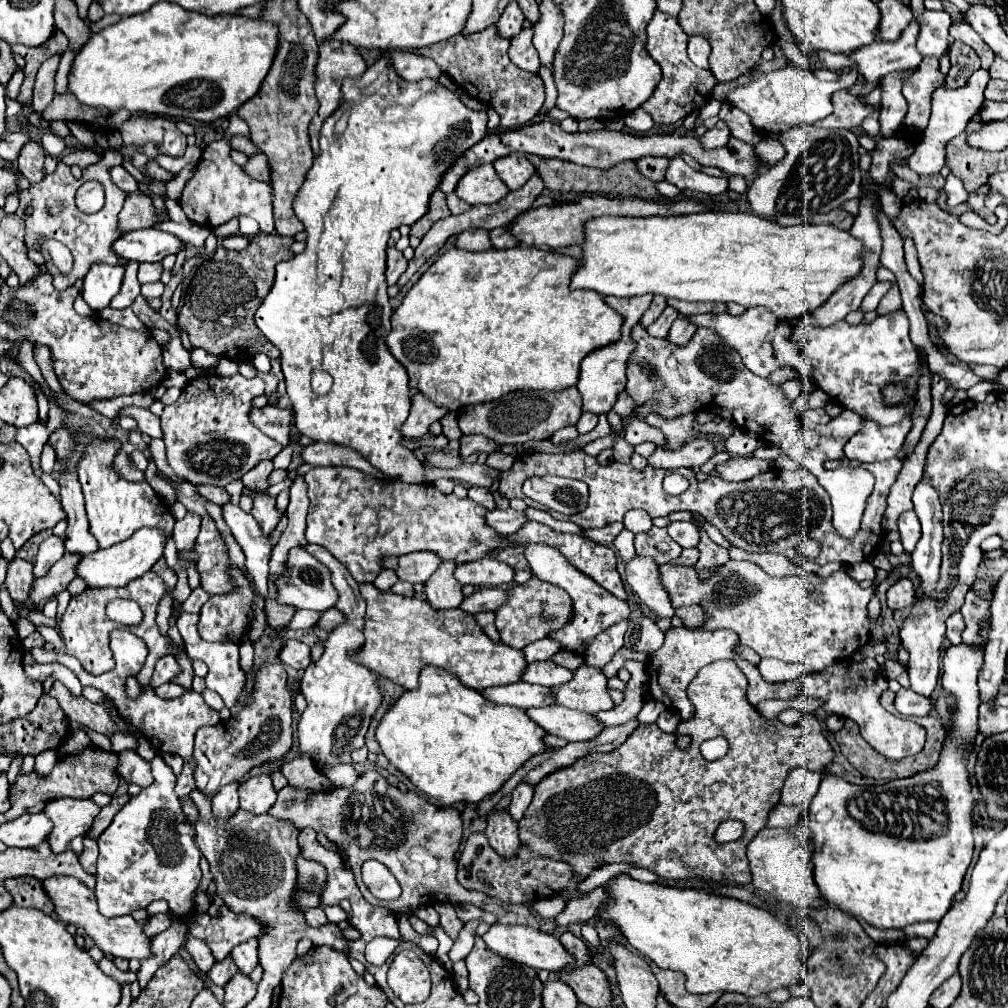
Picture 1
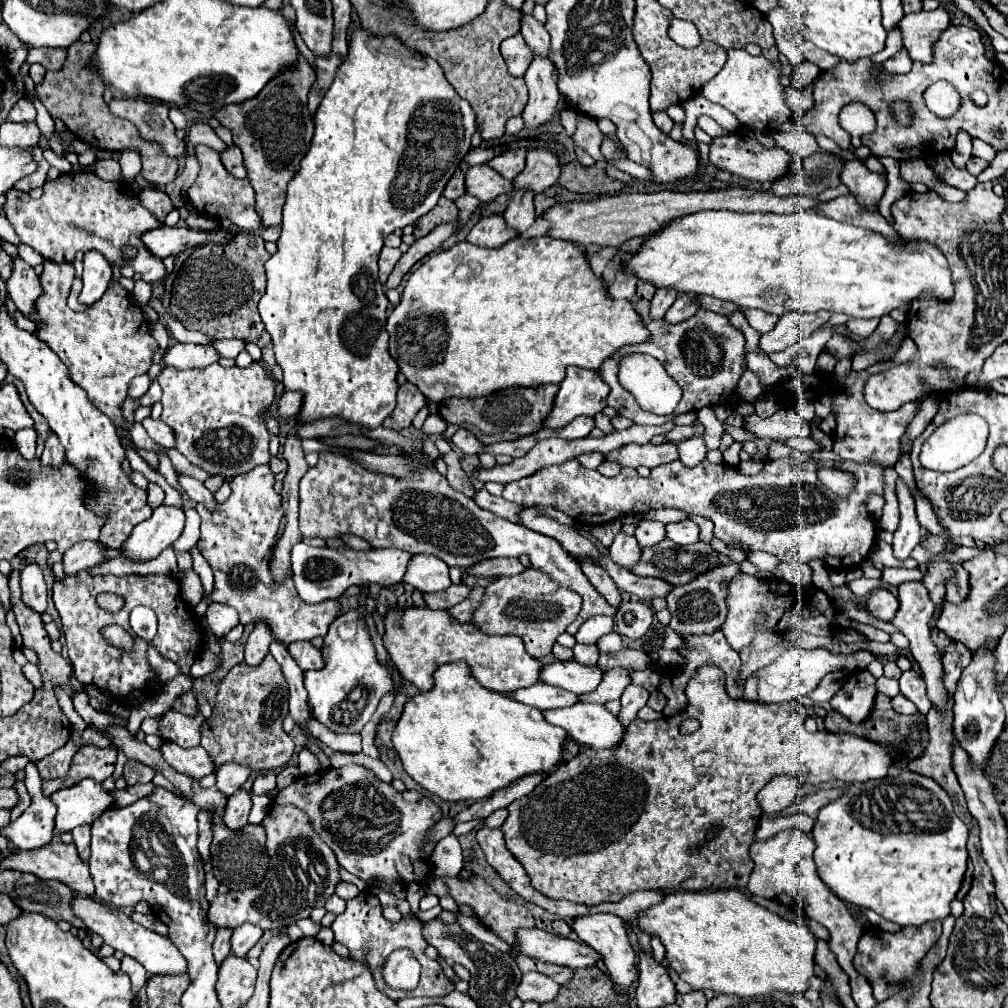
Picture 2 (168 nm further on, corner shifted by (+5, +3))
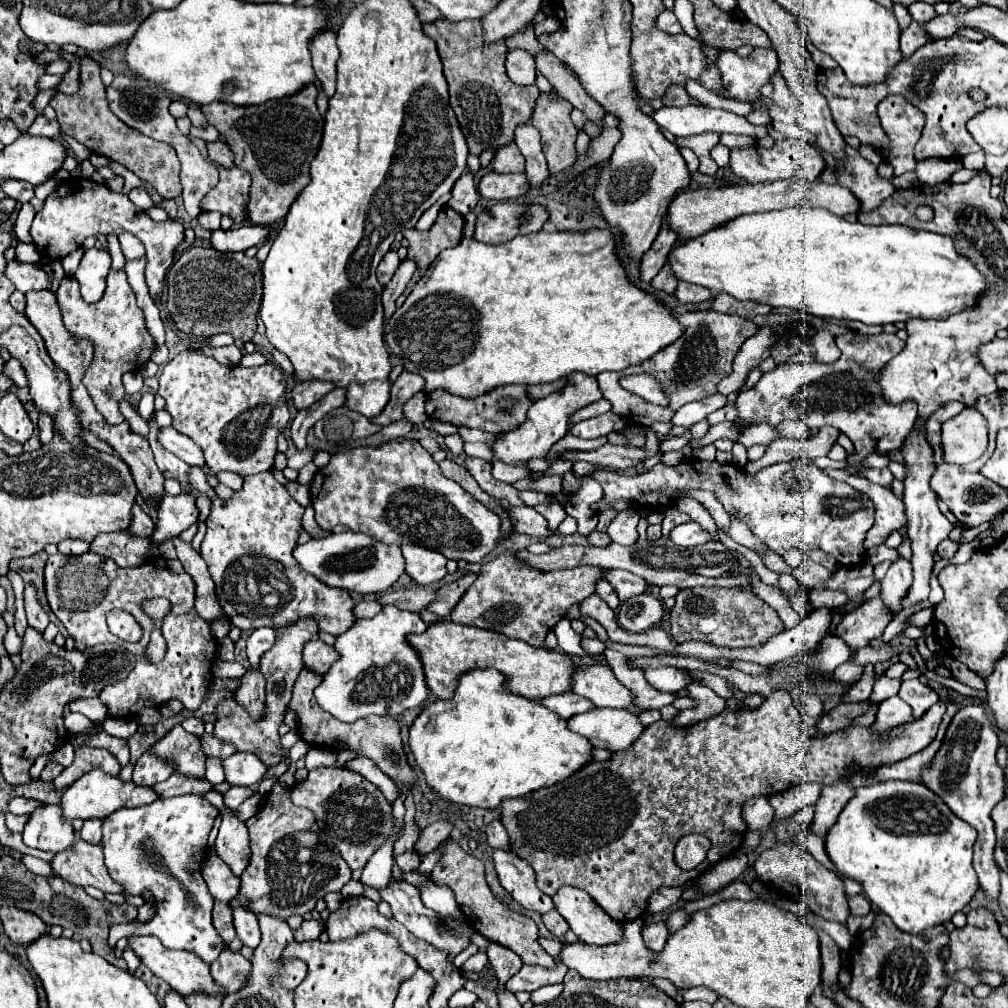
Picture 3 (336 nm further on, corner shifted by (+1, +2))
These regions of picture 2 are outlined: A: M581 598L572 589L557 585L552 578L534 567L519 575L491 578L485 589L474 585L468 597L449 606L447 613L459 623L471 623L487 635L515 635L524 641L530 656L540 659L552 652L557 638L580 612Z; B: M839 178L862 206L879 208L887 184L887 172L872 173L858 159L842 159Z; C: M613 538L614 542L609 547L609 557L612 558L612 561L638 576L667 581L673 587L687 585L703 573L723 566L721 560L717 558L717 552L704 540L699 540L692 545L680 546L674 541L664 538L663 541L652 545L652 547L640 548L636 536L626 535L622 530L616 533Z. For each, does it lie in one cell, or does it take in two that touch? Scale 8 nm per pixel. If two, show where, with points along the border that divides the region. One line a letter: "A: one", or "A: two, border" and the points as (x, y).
A: two, border (484, 589), (480, 600), (471, 612), (471, 622)
B: one
C: two, border (641, 548), (639, 559), (627, 570)

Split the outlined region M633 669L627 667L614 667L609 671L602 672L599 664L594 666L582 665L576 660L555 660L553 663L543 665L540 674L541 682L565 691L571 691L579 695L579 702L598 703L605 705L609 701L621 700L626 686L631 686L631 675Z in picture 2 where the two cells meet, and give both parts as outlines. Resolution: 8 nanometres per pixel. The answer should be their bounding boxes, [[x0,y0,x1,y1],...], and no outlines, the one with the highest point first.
[[540,660,603,696],[579,667,633,705]]

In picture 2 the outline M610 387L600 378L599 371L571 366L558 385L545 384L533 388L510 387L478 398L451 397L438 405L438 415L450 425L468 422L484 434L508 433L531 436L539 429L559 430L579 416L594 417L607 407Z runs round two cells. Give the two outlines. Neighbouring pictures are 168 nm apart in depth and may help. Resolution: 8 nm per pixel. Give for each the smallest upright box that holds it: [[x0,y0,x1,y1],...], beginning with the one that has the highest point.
[[541,366,610,430],[438,384,558,436]]

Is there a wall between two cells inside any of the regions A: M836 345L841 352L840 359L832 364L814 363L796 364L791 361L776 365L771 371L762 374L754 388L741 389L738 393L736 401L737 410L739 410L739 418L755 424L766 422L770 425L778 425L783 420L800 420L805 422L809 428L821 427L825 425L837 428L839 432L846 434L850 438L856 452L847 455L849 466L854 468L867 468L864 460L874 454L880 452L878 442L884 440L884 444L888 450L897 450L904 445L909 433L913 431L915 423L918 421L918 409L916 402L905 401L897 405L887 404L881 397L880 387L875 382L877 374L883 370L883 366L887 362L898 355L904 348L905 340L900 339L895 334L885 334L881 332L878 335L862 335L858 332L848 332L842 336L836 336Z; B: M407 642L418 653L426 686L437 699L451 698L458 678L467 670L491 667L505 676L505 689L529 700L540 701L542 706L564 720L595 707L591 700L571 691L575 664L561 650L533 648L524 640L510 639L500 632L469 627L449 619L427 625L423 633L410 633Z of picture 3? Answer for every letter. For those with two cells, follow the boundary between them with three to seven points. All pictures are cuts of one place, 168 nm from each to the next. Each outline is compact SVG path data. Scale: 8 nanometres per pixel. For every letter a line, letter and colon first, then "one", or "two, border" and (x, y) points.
A: one
B: two, border (570, 691), (547, 695), (539, 700)

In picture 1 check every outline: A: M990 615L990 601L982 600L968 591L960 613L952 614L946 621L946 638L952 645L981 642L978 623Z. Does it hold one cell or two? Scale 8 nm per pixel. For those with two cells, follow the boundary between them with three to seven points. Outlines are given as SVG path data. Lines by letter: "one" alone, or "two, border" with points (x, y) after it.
A: two, border (960, 612), (964, 624), (961, 633), (962, 642)

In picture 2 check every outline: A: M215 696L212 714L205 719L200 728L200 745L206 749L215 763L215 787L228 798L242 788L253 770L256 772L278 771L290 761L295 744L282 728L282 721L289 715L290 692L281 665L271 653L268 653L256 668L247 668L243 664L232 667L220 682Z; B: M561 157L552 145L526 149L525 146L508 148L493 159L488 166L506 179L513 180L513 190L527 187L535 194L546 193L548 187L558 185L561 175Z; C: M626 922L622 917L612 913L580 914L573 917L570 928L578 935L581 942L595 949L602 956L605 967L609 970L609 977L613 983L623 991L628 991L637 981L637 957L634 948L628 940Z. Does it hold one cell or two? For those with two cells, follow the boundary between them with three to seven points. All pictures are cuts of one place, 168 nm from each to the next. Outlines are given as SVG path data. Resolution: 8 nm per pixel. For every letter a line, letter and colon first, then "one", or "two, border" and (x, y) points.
A: two, border (215, 768), (224, 762), (235, 761), (245, 764), (252, 770)
B: two, border (527, 149), (525, 165), (513, 180)
C: one

